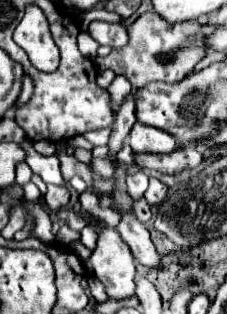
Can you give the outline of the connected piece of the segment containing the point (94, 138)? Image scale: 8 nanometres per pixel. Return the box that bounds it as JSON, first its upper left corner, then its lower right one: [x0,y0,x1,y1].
[85,127,109,145]

